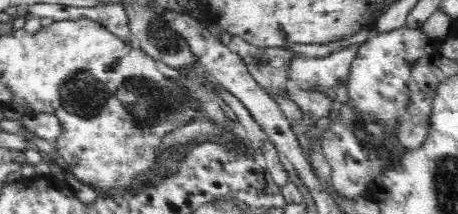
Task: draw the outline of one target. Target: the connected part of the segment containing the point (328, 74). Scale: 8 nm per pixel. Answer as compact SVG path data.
M361 43L351 44L321 58L295 56L287 69L288 78L304 91L329 90L335 84L343 84L348 81L359 46Z

